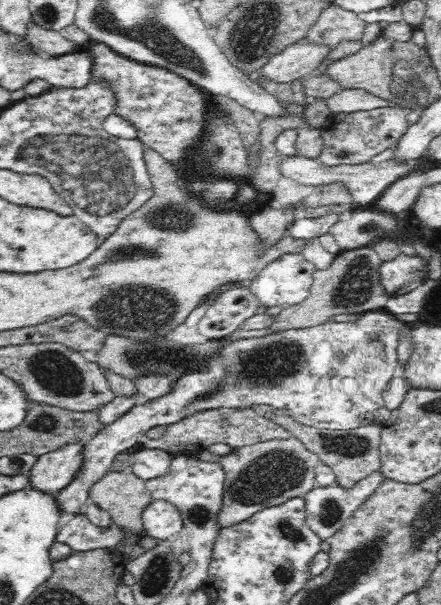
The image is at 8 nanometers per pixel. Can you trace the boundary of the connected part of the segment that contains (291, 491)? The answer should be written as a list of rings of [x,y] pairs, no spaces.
[[[292,436],[242,446],[226,456],[214,456],[208,449],[197,453],[198,460],[221,462],[225,470],[225,491],[218,513],[220,528],[244,522],[259,510],[278,506],[292,498],[305,499],[306,494],[316,487],[314,470],[321,464],[316,454],[309,452],[300,439]]]

